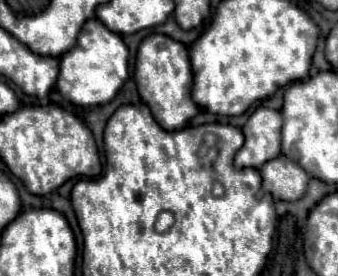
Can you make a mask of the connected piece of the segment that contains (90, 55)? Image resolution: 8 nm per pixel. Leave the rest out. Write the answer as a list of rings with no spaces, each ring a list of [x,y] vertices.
[[[92,18],[82,26],[78,42],[60,58],[58,90],[76,106],[108,104],[128,78],[128,48],[122,38],[108,30],[100,20]]]

